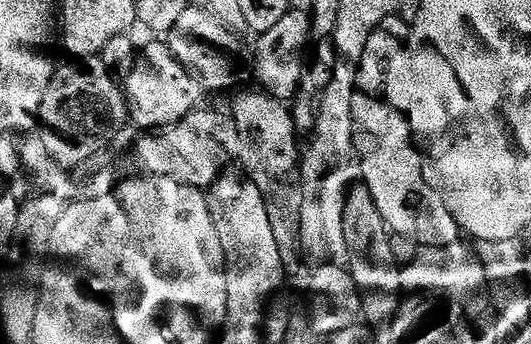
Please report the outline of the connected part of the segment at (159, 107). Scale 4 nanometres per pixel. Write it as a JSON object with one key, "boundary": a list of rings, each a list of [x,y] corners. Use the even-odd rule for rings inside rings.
{"boundary":[[[154,40],[154,43],[143,54],[141,51],[132,72],[124,79],[124,93],[129,121],[131,123],[135,122],[138,125],[135,127],[146,132],[153,131],[155,128],[173,126],[175,122],[179,122],[184,116],[188,116],[191,110],[195,109],[194,90],[196,91],[194,79],[176,60],[176,56],[171,52],[169,45],[165,41]]]}

